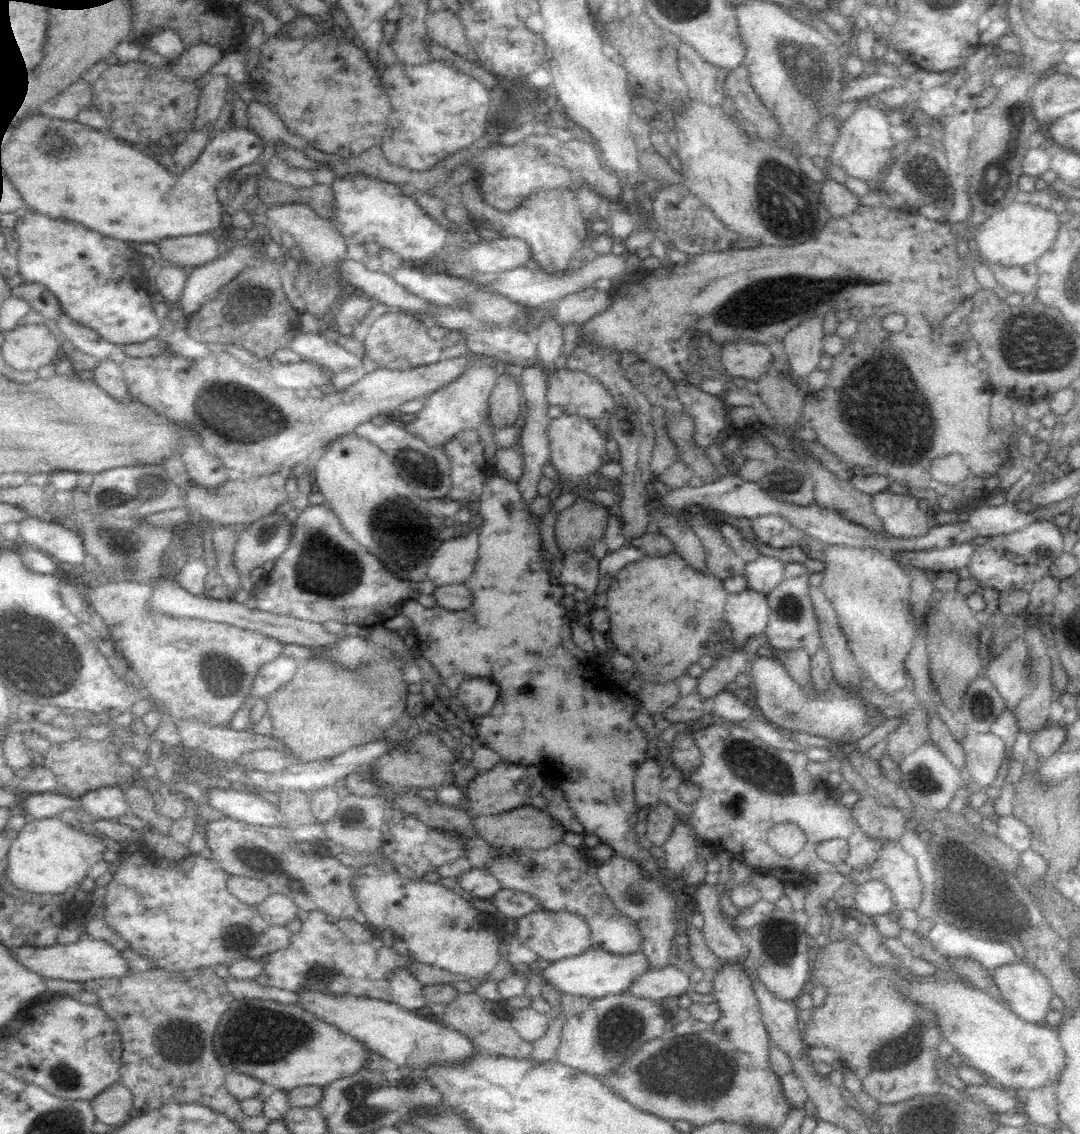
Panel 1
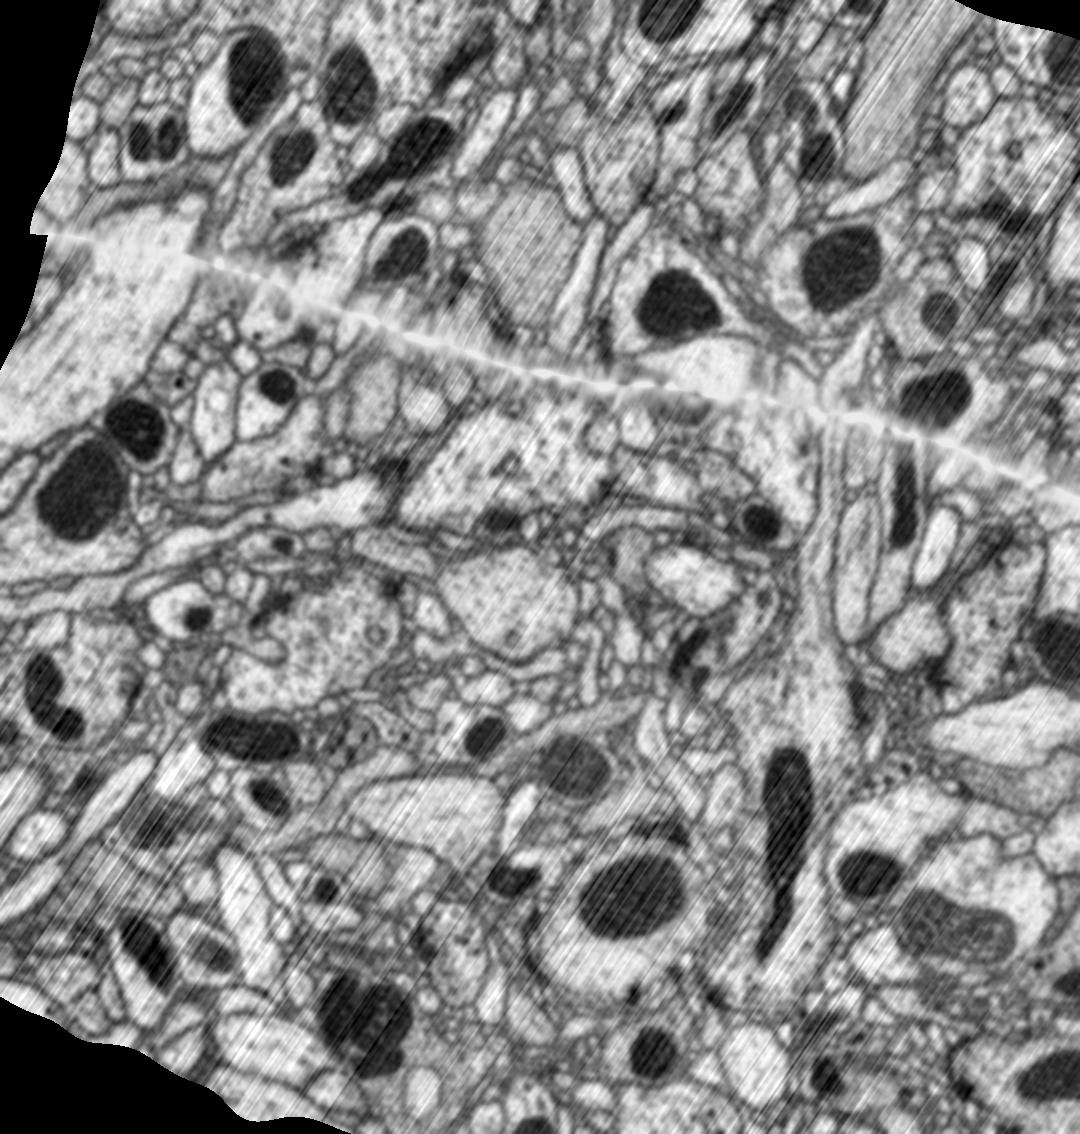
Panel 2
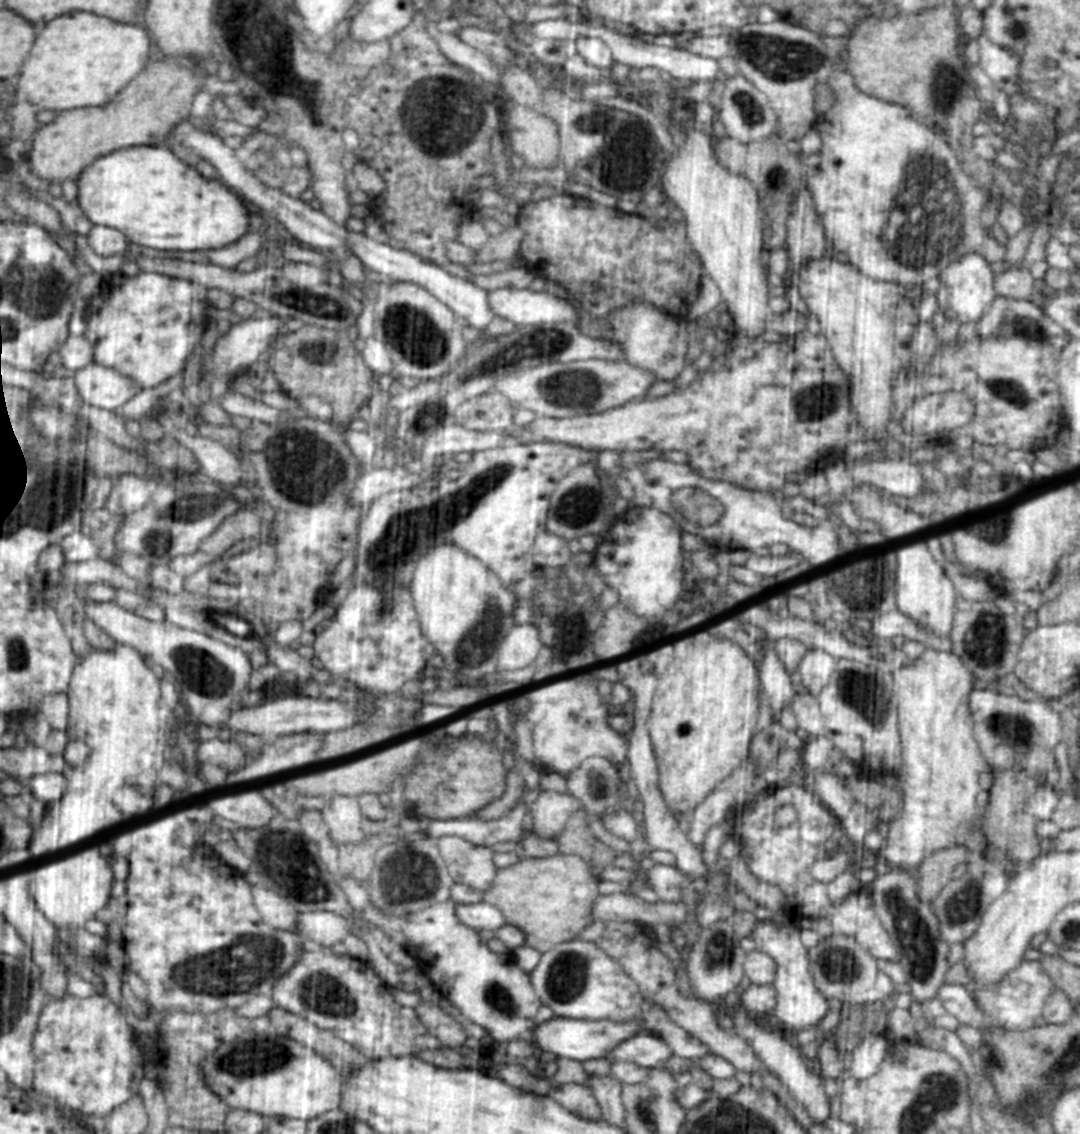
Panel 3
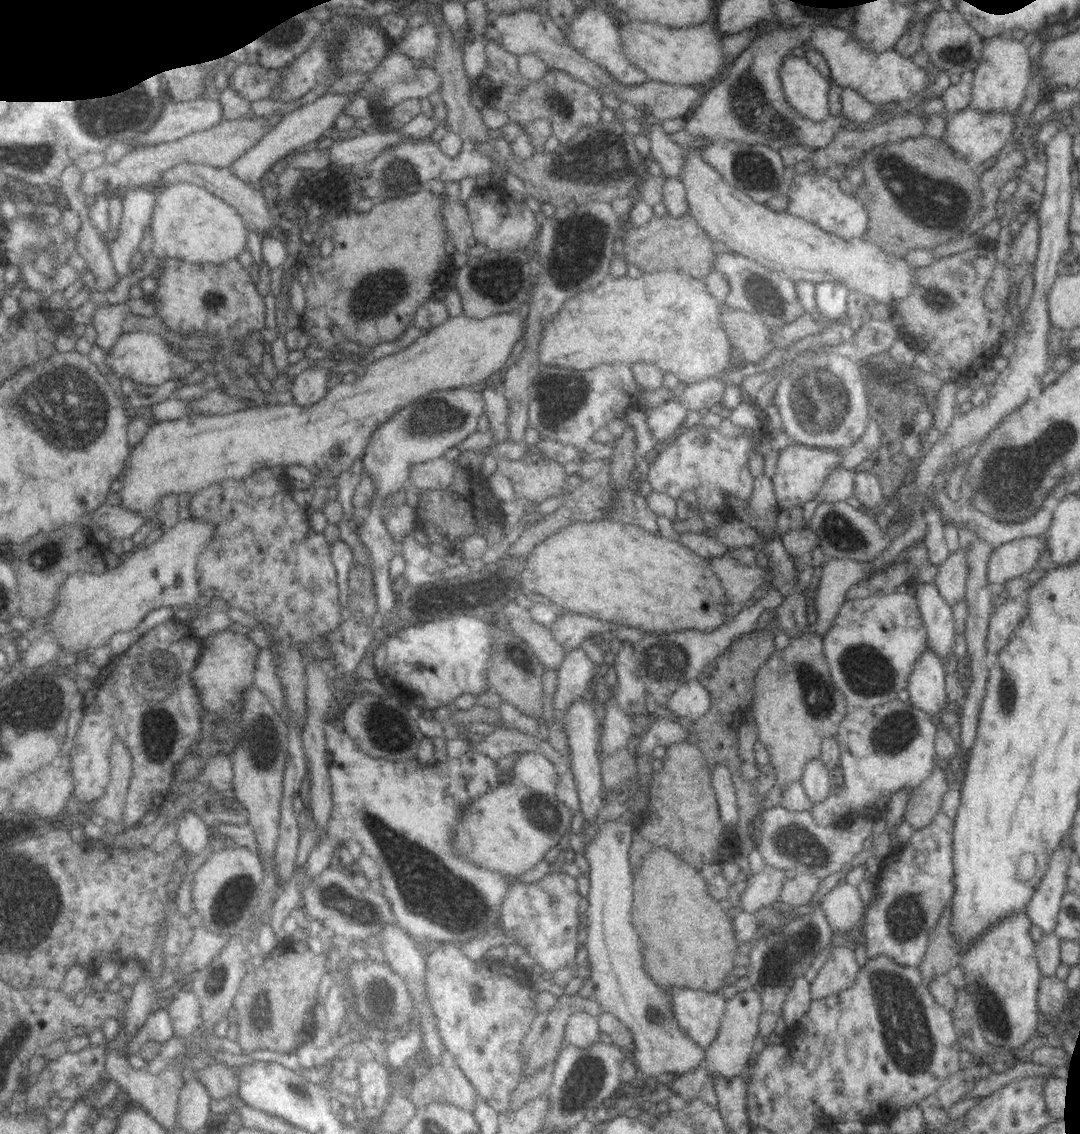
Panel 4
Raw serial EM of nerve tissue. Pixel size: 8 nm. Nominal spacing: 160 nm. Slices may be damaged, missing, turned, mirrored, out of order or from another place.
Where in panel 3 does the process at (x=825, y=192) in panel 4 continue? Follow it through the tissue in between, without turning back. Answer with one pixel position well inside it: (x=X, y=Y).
(x=1021, y=997)

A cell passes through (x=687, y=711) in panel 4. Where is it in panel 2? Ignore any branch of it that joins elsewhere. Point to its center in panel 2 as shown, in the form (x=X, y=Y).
(x=423, y=408)

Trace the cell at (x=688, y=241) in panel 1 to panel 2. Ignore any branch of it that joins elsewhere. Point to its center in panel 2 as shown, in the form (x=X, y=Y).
(x=896, y=765)

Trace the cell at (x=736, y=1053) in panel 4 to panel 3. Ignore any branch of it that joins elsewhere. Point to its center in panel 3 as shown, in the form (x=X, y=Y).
(x=240, y=803)

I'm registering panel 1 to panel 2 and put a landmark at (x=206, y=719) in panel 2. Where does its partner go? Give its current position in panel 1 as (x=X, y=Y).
(x=868, y=887)

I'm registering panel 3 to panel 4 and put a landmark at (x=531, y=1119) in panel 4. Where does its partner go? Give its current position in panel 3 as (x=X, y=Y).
(x=166, y=616)

